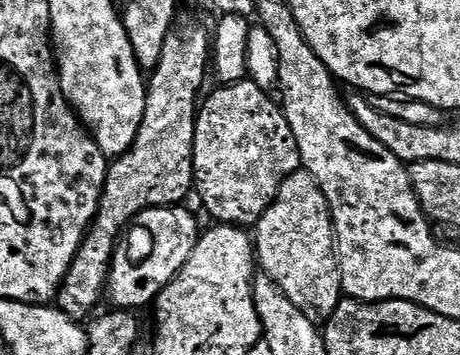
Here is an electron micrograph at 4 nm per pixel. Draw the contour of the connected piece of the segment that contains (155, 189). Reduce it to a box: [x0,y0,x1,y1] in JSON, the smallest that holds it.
[57,23,211,318]

